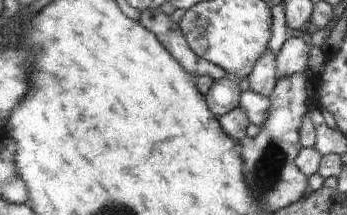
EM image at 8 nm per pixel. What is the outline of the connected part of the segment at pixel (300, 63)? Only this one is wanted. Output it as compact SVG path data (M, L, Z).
M290 37L284 42L276 60L276 76L290 76L294 73L308 73L309 45L300 37Z

